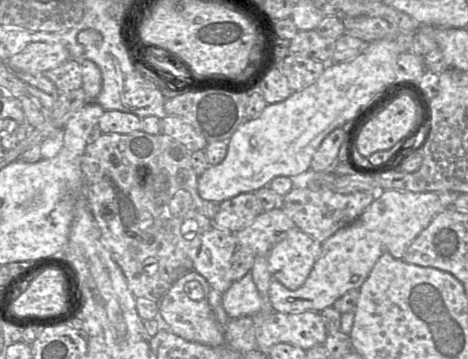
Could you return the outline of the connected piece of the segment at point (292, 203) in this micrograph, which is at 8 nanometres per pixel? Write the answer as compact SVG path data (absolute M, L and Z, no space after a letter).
M294 187L283 197L281 210L294 222L297 229L323 243L338 230L355 221L377 196L378 194L368 192L341 194L328 189Z

